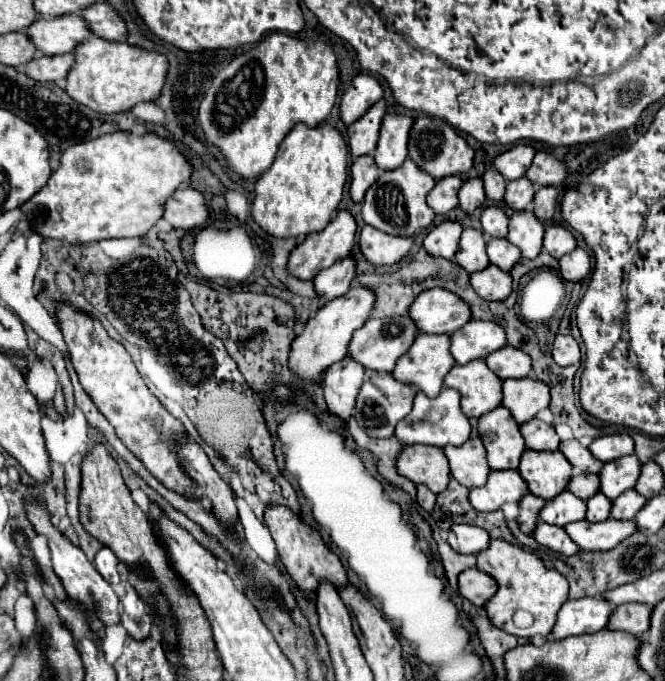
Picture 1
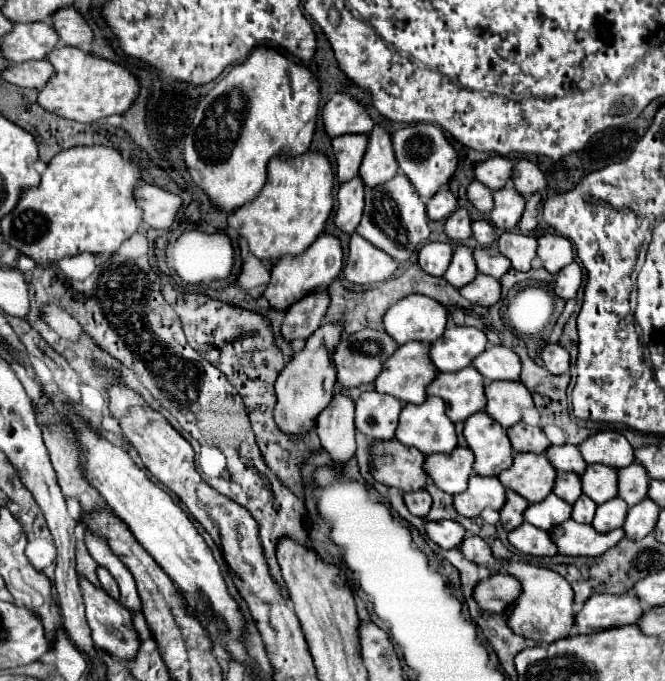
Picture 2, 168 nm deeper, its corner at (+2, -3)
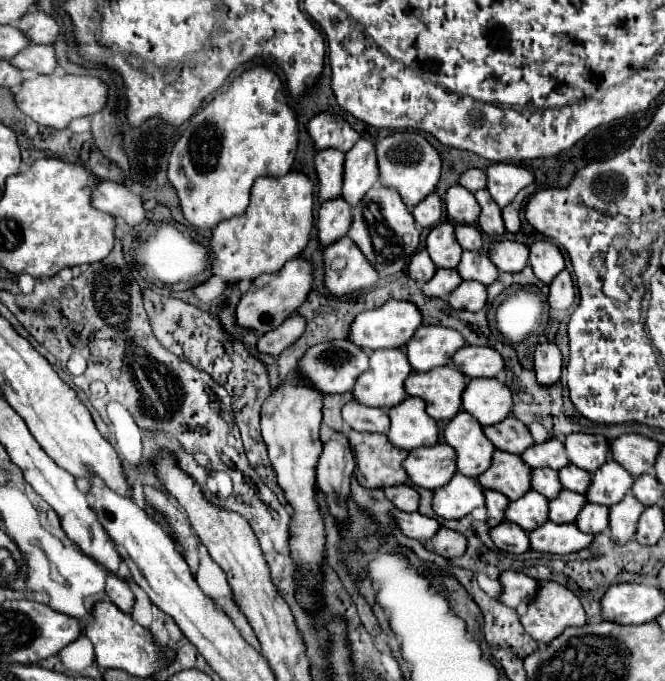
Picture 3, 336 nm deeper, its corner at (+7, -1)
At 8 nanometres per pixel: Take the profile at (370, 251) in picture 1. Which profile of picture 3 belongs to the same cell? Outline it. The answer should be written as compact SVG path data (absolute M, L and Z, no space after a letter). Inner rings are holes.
M345 236L323 250L323 286L331 296L345 296L349 292L371 288L379 282L377 272L373 272L373 266L361 256L361 250ZM337 258L343 258L345 266L335 268L333 262Z

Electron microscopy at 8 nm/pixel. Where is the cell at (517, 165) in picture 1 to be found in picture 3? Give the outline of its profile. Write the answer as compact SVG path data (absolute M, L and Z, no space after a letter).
M477 168L465 170L465 172L459 176L459 184L461 184L463 188L467 188L469 192L477 192L477 190L485 188L485 172L483 172L483 170L477 170Z

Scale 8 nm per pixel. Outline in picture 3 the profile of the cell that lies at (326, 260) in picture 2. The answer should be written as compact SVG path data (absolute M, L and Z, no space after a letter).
M301 258L291 260L279 272L273 272L269 276L259 276L239 300L235 310L237 316L235 324L243 330L255 330L259 334L275 330L305 302L305 296L311 292L311 284L313 284L313 266Z

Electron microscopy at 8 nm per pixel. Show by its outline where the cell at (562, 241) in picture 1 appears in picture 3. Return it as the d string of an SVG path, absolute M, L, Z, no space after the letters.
M547 240L535 242L531 246L531 268L543 284L551 284L553 278L561 272L561 268L565 268L561 250Z

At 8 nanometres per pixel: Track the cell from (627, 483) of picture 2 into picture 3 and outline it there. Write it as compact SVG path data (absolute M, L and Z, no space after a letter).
M607 460L593 474L585 498L593 504L613 506L629 492L629 484L633 484L633 476L629 476L629 472L625 472L625 468L617 466L613 460Z

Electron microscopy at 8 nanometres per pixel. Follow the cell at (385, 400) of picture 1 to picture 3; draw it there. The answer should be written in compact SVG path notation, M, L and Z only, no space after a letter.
M355 400L343 406L343 420L349 428L357 432L381 432L387 434L389 430L389 416L383 408L369 408L357 404Z

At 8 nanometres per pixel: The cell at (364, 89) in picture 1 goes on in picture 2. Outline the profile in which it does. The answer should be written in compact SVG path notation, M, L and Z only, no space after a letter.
M338 92L334 94L322 112L326 132L336 138L342 134L360 134L370 132L374 122L368 114L368 108L358 102L354 96Z

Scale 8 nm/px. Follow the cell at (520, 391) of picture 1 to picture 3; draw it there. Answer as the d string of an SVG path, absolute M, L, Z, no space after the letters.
M471 378L461 396L461 408L481 426L497 424L511 412L511 392L495 378Z

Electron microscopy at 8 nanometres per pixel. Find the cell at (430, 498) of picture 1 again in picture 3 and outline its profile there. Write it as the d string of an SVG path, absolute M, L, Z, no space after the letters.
M407 484L391 486L391 488L385 488L383 492L385 492L387 500L391 500L393 506L403 512L415 512L419 508L419 494Z

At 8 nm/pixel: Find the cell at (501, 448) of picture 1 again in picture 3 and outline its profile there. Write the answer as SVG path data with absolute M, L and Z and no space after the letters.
M459 412L443 430L445 442L457 454L457 472L469 478L477 478L489 468L493 456L493 444L485 440L483 428L467 412Z

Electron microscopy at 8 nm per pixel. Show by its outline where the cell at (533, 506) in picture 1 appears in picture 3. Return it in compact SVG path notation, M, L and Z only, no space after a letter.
M485 490L483 494L485 494L485 506L487 506L487 526L493 528L497 522L505 520L505 508L509 500L495 490Z

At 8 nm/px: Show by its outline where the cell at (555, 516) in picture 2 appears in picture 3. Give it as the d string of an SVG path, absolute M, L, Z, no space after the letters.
M525 492L519 500L511 502L505 510L505 518L519 524L525 532L541 526L547 522L547 504L545 496L539 496L539 492Z

